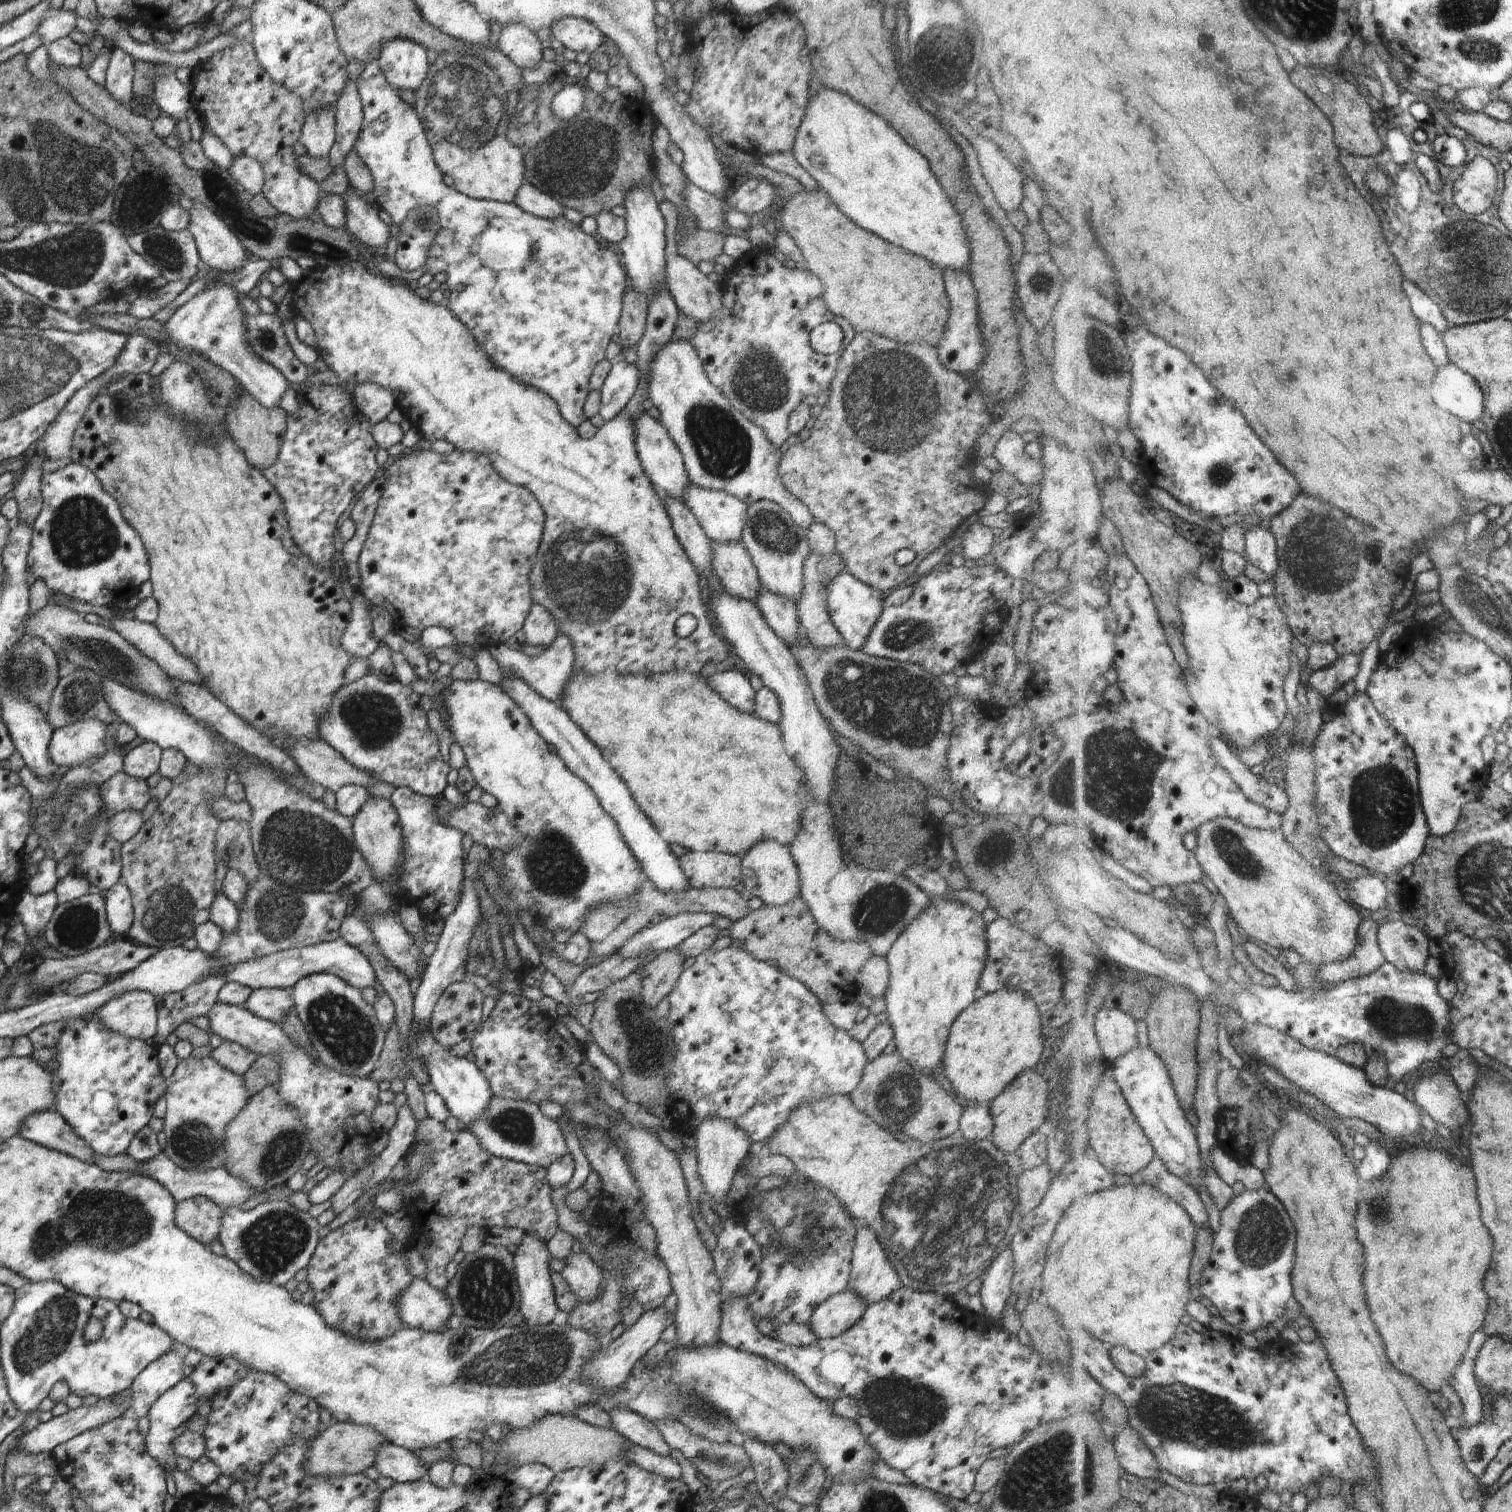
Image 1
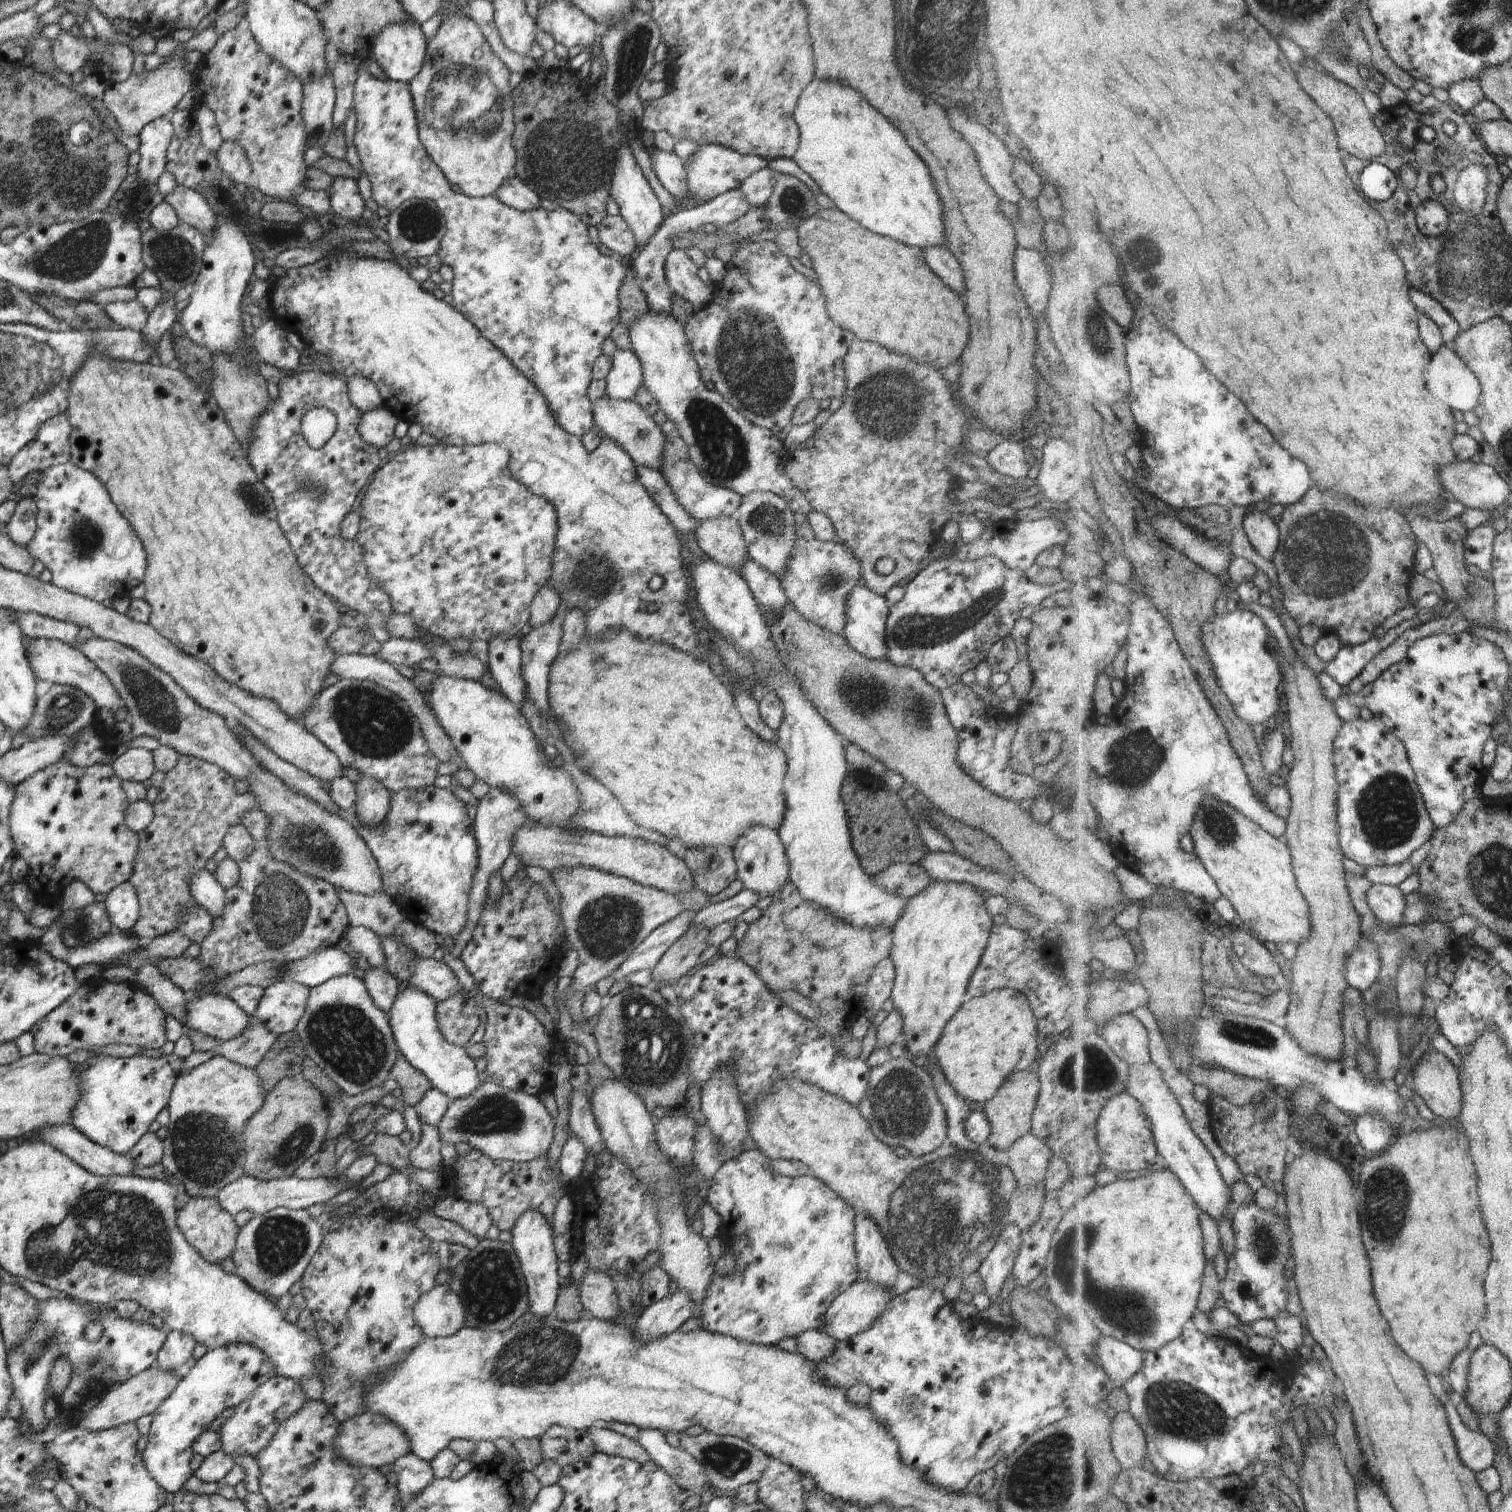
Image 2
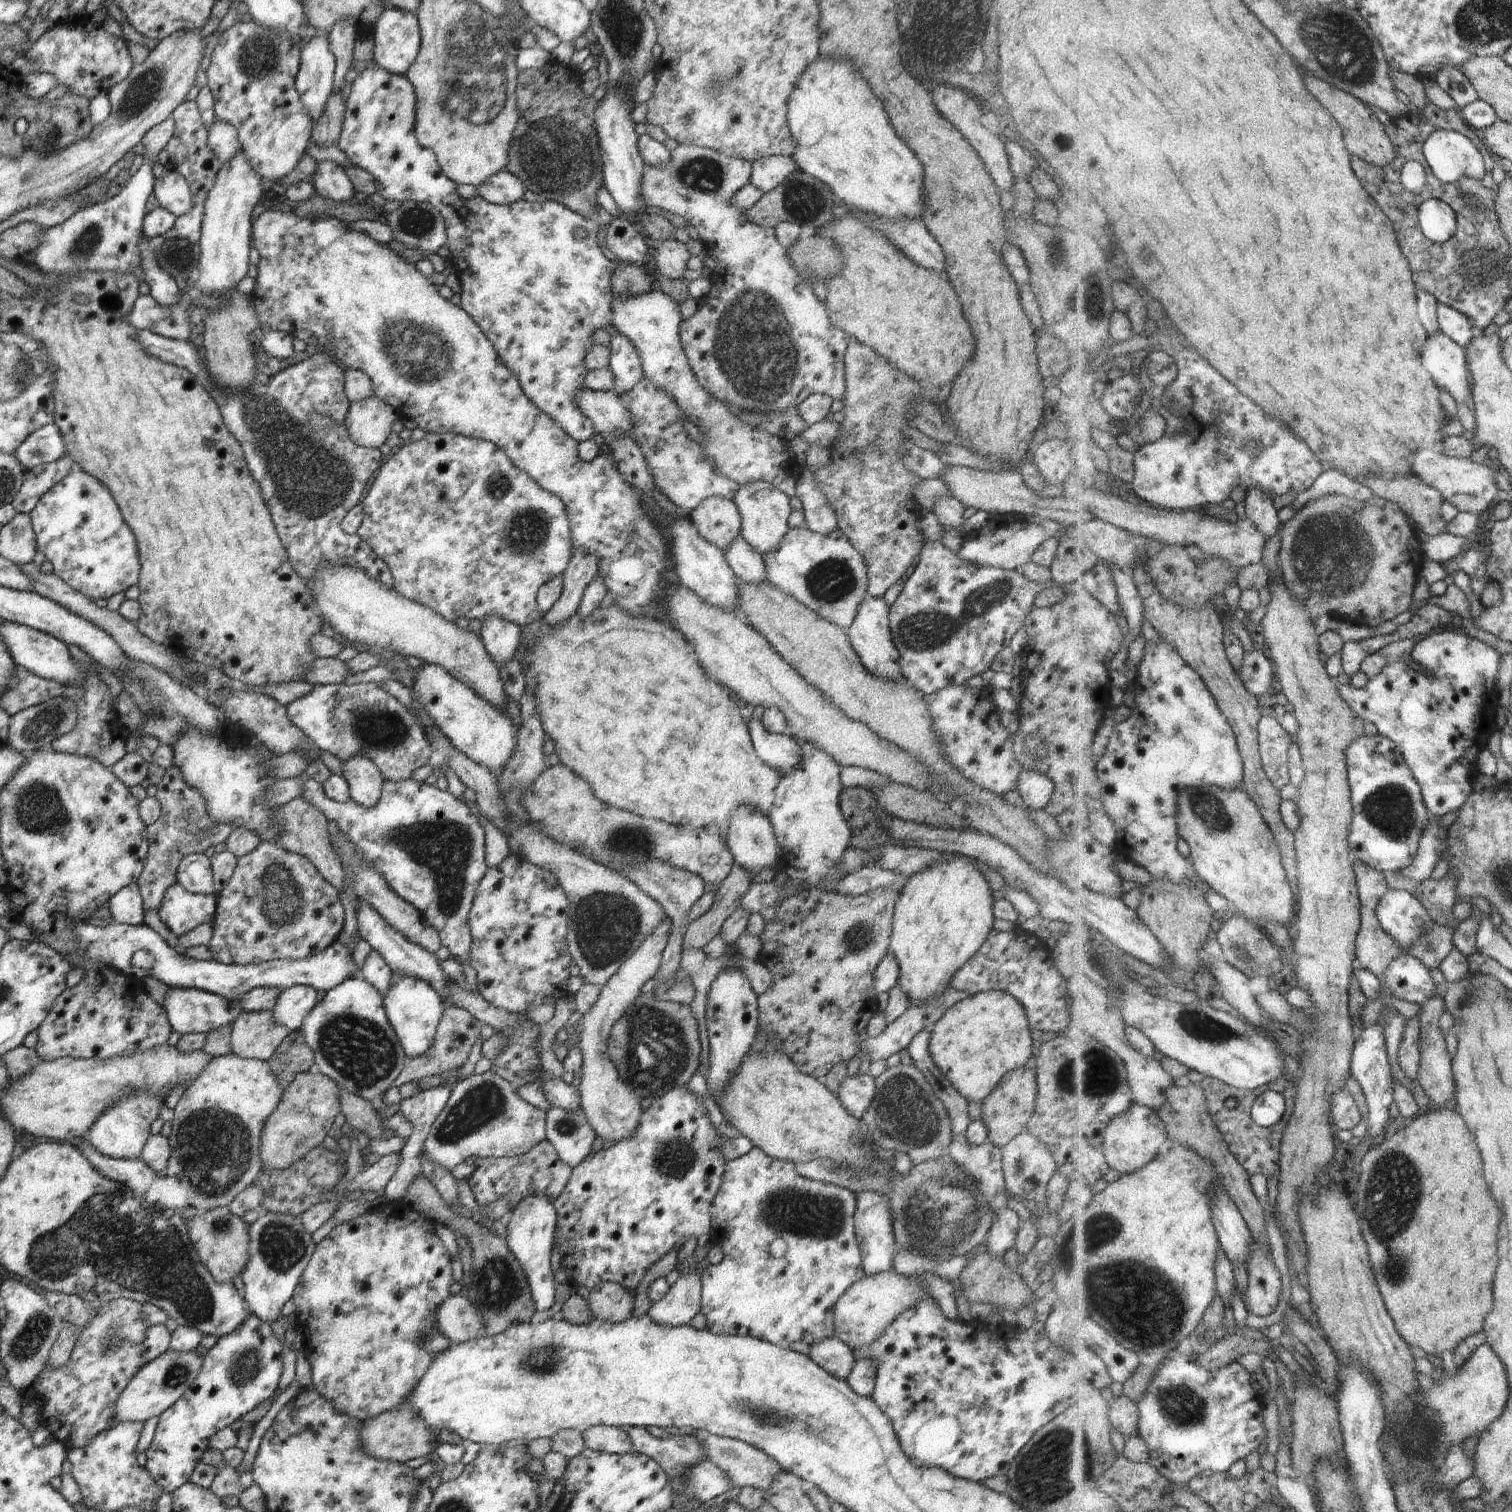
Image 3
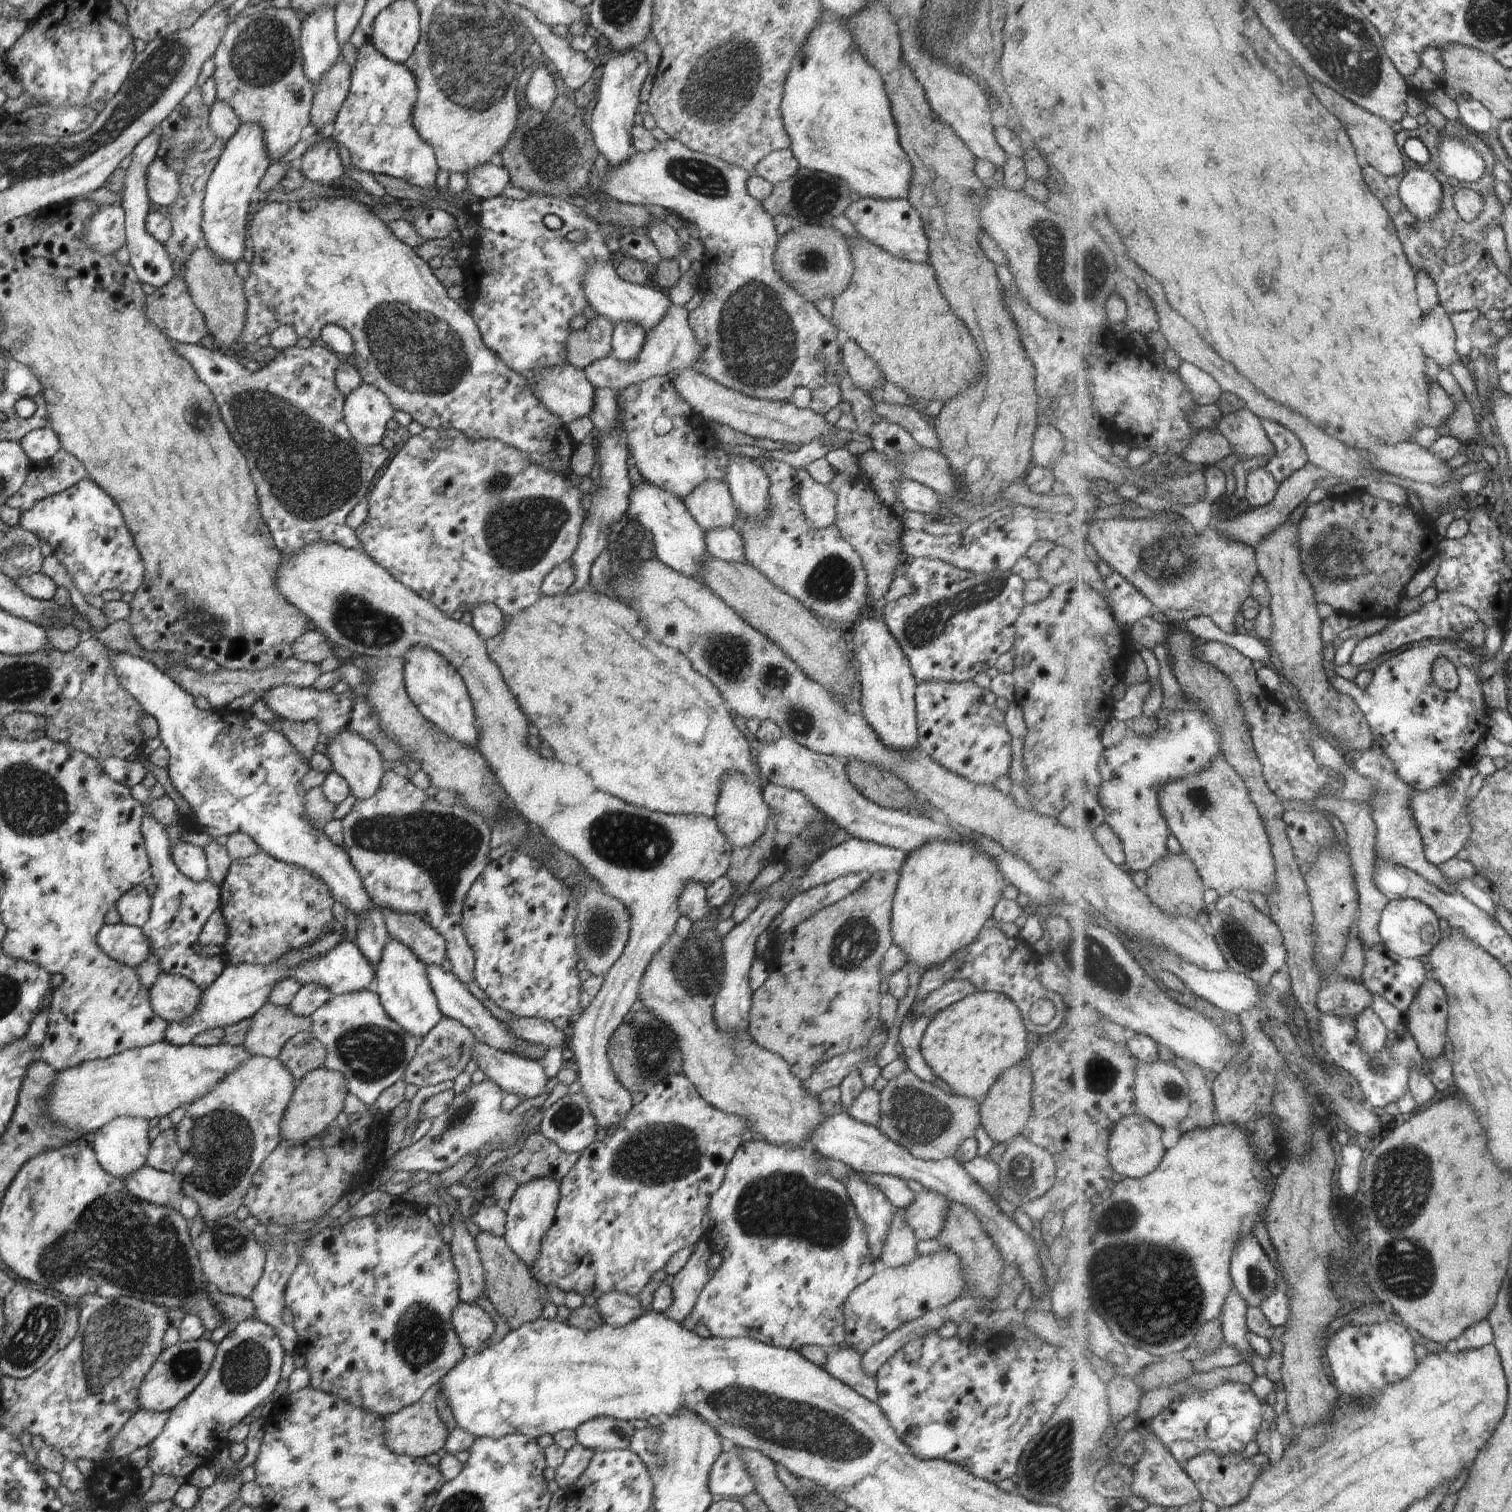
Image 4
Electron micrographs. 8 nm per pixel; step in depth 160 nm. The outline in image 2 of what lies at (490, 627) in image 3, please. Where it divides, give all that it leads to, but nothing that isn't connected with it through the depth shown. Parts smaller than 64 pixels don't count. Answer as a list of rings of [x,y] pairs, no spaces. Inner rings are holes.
[[[506,633],[490,637],[488,645],[487,670],[492,674],[504,696],[516,706],[521,706],[525,697],[525,687],[521,675],[520,642]]]

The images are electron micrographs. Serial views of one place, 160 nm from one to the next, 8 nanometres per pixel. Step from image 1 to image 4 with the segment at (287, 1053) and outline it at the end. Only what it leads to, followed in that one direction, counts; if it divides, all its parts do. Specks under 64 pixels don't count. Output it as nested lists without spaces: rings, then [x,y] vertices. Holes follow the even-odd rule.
[[[163,972],[156,978],[149,994],[156,1015],[169,1024],[192,1018],[202,998],[202,990],[192,980]]]

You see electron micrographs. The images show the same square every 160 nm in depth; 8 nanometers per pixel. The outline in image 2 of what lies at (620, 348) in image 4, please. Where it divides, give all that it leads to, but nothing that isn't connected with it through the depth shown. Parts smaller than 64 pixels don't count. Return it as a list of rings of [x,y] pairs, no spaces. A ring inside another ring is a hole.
[[[618,349],[612,359],[612,368],[604,379],[606,396],[619,401],[632,401],[636,389],[643,384],[640,359],[631,349]]]

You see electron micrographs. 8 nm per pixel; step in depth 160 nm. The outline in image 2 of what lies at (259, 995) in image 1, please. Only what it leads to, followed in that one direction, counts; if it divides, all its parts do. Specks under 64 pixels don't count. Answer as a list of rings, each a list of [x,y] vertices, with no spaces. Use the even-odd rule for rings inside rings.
[[[278,981],[264,989],[254,1011],[254,1020],[260,1021],[276,1036],[294,1031],[307,1007],[308,986],[296,981]]]

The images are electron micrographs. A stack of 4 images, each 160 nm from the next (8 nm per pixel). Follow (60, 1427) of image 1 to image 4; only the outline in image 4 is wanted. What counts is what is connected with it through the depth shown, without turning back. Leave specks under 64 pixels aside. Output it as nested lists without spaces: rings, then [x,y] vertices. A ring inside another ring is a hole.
[[[196,1340],[189,1342],[178,1342],[172,1347],[165,1349],[148,1374],[144,1376],[144,1382],[138,1388],[138,1408],[150,1412],[170,1412],[182,1400],[185,1400],[195,1389],[204,1376],[208,1373],[208,1368],[214,1361],[217,1345],[210,1340]]]

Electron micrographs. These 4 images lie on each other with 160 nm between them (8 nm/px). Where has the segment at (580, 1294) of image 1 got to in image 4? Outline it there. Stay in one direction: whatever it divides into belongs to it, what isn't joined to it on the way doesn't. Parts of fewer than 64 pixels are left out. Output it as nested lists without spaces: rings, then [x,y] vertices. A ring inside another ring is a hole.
[[[619,1291],[602,1294],[596,1300],[595,1309],[605,1324],[616,1327],[626,1326],[646,1312],[637,1296]]]

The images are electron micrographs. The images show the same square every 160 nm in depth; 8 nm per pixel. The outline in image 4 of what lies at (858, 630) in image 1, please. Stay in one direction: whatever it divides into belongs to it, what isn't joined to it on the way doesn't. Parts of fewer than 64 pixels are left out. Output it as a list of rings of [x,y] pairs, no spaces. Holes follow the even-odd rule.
[[[864,614],[852,627],[854,640],[849,645],[858,668],[863,718],[876,732],[880,742],[884,742],[884,746],[902,752],[916,750],[918,736],[914,690],[917,683],[908,660],[882,620]]]

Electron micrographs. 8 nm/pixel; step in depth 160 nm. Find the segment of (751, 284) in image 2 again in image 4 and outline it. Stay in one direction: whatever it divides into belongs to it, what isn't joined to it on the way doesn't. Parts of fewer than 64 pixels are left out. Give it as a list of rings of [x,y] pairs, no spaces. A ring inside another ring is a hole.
[[[673,139],[659,142],[654,150],[634,151],[628,162],[607,168],[605,172],[598,186],[600,194],[630,205],[661,206],[700,229],[699,240],[705,253],[696,290],[701,294],[702,302],[696,310],[689,312],[688,326],[702,350],[700,360],[690,366],[692,372],[698,372],[744,396],[772,402],[792,402],[794,390],[799,386],[810,391],[824,386],[839,386],[844,339],[838,337],[839,331],[820,314],[815,304],[798,294],[776,271],[774,252],[780,235],[776,232],[773,218],[747,192],[750,173],[717,157],[689,150]]]

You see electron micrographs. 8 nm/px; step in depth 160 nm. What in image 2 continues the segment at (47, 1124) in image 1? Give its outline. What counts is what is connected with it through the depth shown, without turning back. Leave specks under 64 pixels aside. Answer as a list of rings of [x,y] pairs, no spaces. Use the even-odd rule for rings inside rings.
[[[73,1124],[42,1129],[36,1140],[51,1144],[92,1174],[103,1177],[134,1175],[132,1170],[136,1164],[127,1154],[113,1153],[92,1142]]]

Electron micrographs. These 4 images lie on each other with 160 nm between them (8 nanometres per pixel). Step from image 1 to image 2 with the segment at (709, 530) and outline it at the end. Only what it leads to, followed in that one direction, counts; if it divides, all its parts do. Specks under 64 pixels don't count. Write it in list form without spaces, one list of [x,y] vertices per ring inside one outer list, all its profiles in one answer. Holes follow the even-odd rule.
[[[677,433],[669,434],[665,438],[663,457],[661,458],[661,473],[671,486],[674,496],[682,508],[695,519],[706,520],[722,515],[729,517],[737,515],[742,496],[732,489],[708,484],[698,472],[696,465],[689,459],[688,445]]]

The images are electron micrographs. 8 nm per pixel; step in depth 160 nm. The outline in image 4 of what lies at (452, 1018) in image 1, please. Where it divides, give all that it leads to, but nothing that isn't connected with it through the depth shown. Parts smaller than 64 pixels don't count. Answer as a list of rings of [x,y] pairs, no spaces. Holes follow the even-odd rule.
[[[443,1017],[430,1032],[420,1040],[416,1055],[406,1068],[404,1081],[406,1084],[422,1087],[453,1082],[462,1073],[471,1060],[472,1046],[476,1043],[474,1034],[466,1026],[452,1018]]]

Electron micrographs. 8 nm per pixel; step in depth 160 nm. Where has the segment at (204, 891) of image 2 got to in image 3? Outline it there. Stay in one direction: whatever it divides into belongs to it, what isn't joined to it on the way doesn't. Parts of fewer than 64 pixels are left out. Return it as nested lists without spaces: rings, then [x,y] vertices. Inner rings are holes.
[[[204,853],[186,856],[177,867],[177,883],[186,891],[215,895],[210,860]]]

